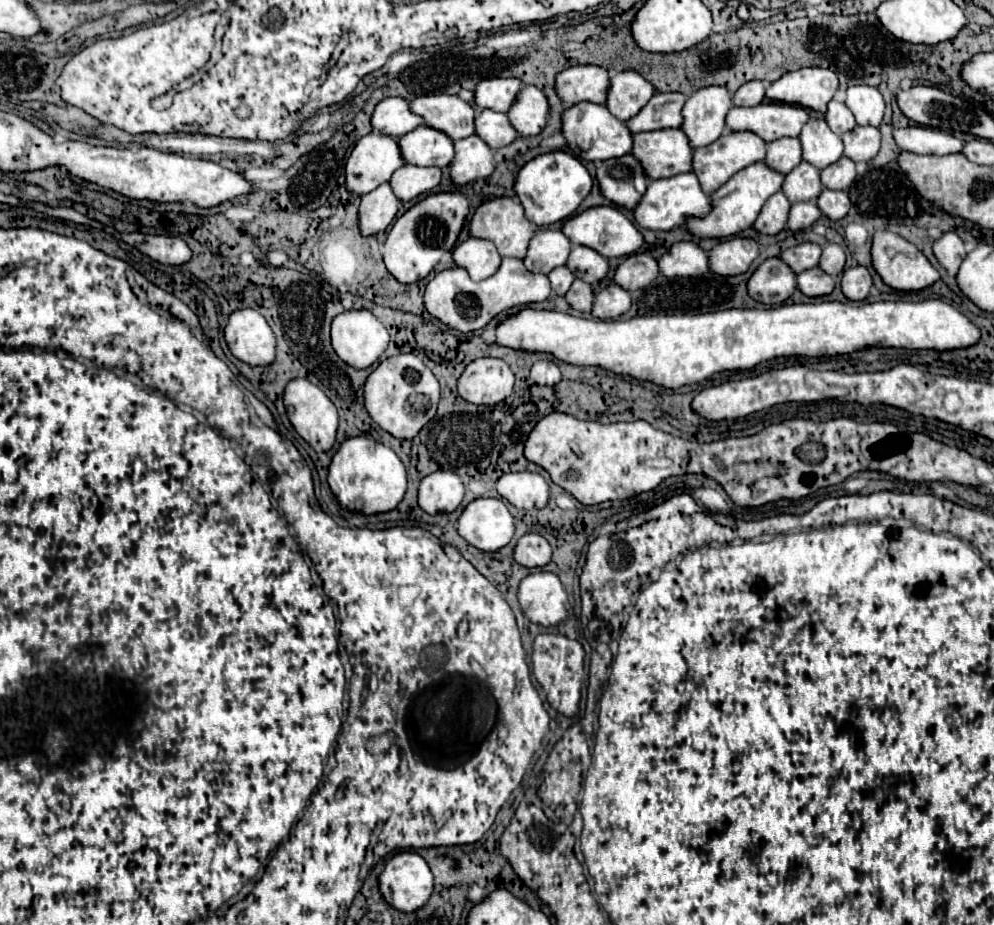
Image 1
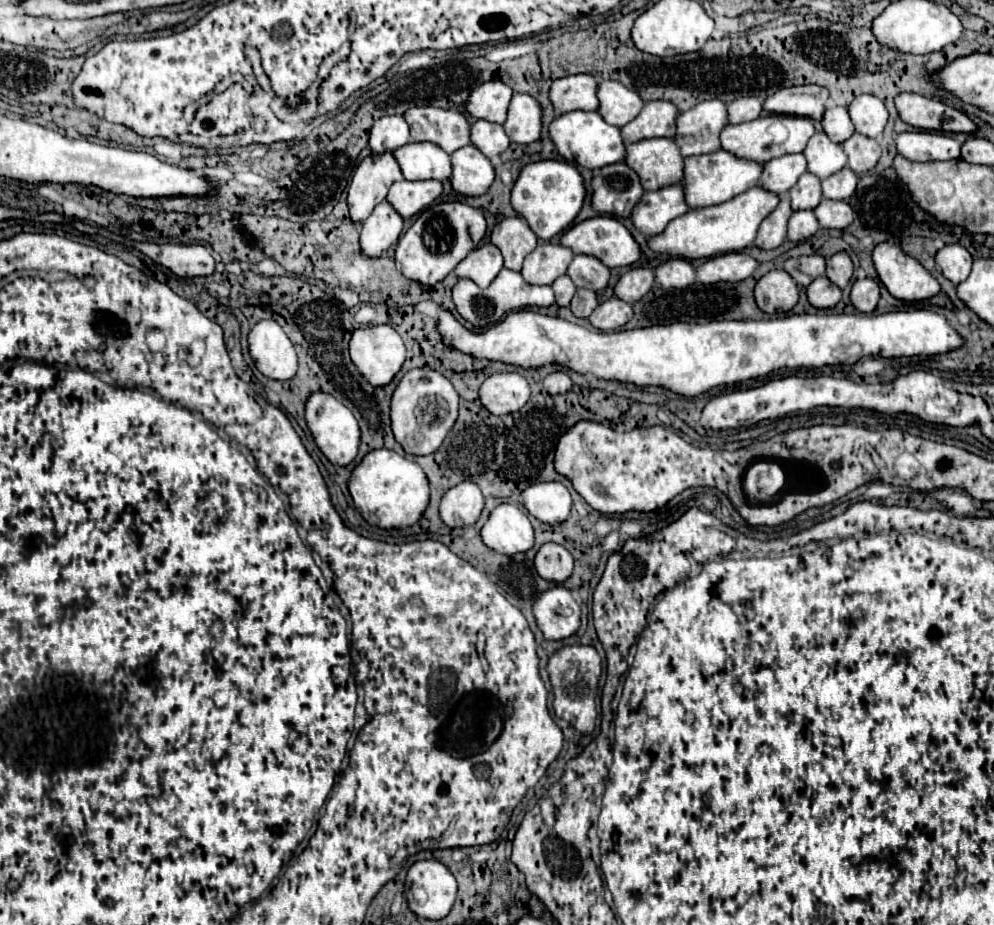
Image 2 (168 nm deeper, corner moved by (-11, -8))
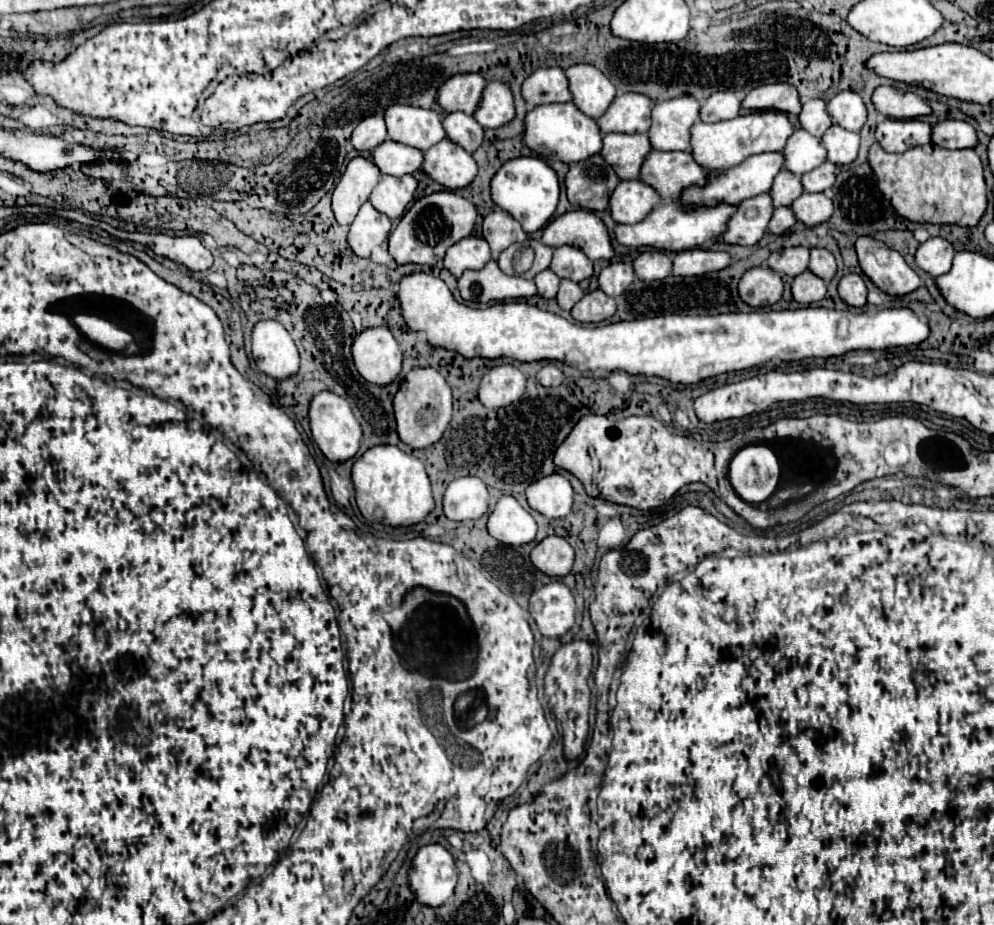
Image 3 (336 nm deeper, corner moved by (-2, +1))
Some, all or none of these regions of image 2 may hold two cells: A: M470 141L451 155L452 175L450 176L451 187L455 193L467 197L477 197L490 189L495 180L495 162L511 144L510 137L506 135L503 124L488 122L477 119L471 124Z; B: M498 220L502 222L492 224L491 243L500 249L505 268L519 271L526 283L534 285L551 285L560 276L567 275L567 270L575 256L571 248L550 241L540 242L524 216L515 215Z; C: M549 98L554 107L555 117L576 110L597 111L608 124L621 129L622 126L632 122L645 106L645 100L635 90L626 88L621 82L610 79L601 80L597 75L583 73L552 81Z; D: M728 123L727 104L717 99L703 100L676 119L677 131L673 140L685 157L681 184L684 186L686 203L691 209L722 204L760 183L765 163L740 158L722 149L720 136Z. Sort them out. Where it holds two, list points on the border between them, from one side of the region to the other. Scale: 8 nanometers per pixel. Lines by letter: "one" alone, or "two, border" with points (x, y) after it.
A: two, border (471, 143), (484, 155), (494, 160)
B: two, border (540, 242), (523, 260), (519, 271)
C: two, border (602, 80), (597, 88), (597, 97), (599, 99), (597, 110)
D: two, border (721, 149), (703, 153), (685, 157)

